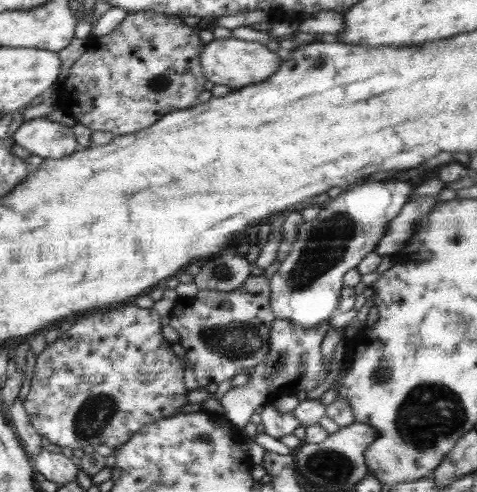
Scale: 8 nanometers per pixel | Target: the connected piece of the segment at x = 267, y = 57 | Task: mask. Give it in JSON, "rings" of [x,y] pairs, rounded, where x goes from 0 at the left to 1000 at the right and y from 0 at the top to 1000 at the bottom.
{"rings":[[[482,75],[474,79],[447,79],[434,85],[421,112],[426,152],[442,161],[453,173],[472,173],[486,181],[505,181],[522,171],[543,171],[583,146],[593,128],[593,116],[570,106],[541,83],[514,83]]]}

